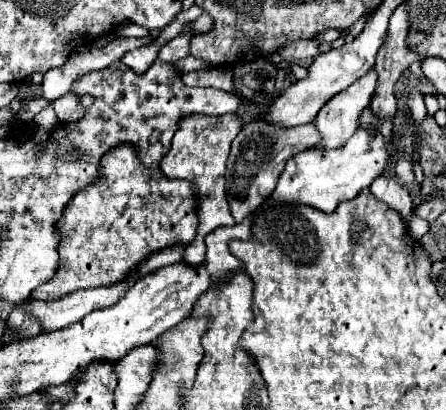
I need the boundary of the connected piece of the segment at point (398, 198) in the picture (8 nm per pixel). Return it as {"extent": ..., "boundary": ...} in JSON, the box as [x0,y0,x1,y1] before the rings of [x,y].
{"extent":[371,176,413,224],"boundary":[[[379,176],[373,184],[371,184],[371,192],[381,200],[385,202],[387,206],[391,206],[391,210],[399,212],[403,216],[403,220],[409,224],[411,218],[413,218],[413,200],[409,196],[409,190],[391,180],[391,178],[383,178]]]}

